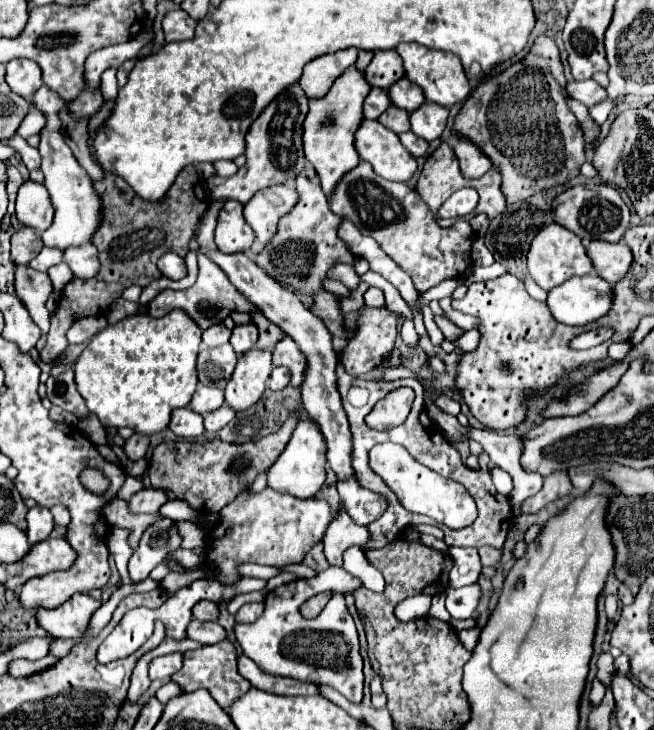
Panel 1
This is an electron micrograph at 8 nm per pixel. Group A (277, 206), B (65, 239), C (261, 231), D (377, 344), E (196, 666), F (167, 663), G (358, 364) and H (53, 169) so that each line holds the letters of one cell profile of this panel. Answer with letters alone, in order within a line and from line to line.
A C
B H
D G
E
F

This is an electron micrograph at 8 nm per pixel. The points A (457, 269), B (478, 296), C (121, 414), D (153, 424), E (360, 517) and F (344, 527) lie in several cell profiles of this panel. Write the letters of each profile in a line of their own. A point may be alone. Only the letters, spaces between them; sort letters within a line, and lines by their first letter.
A
B
C D
E
F

